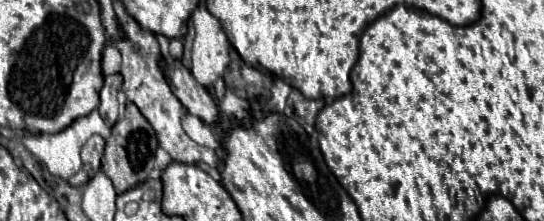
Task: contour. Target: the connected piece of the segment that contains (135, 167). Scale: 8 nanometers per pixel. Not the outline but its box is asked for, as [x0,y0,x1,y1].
[102,103,158,193]

